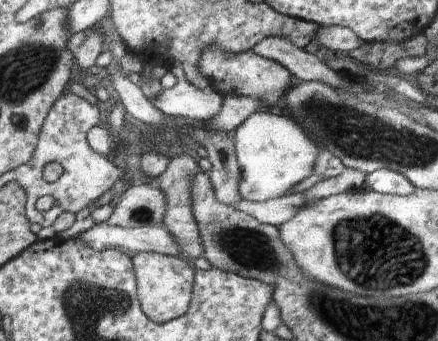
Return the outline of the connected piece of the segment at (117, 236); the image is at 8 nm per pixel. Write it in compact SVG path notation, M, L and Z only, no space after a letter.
M103 222L94 224L90 229L78 235L76 239L87 241L95 251L115 247L115 249L133 251L133 253L155 252L175 257L181 256L177 241L163 225L127 229Z

